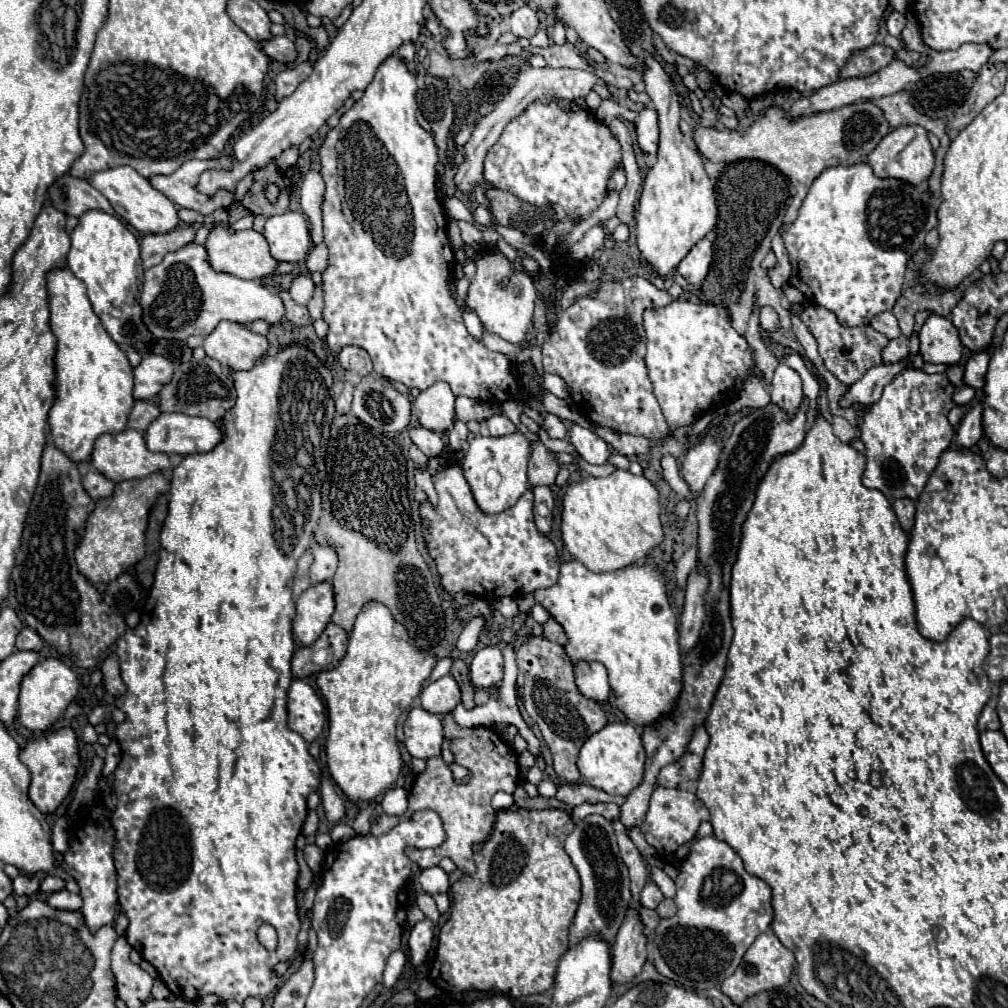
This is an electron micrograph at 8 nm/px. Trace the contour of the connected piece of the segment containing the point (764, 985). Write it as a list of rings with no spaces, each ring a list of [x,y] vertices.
[[[768,930],[756,938],[756,942],[744,954],[738,970],[722,982],[720,990],[736,1006],[742,1006],[752,994],[760,994],[764,990],[774,990],[774,988],[784,986],[790,980],[792,970],[794,970],[794,954],[782,946],[782,942],[776,938],[776,934],[772,930]]]

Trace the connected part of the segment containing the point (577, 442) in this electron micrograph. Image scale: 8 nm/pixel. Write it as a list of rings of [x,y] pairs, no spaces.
[[[574,424],[570,428],[570,442],[574,444],[576,452],[590,464],[596,464],[596,466],[604,466],[608,462],[608,456],[610,456],[610,446],[600,438],[596,436],[594,432]]]

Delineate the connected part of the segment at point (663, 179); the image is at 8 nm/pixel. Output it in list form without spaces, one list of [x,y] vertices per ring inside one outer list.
[[[652,50],[644,58],[644,84],[654,110],[658,112],[660,124],[660,148],[658,160],[650,168],[642,184],[642,196],[636,212],[636,244],[642,252],[642,260],[662,278],[672,276],[680,260],[692,250],[692,246],[702,240],[718,220],[716,196],[712,182],[708,180],[700,154],[684,144],[684,134],[680,132],[680,102],[670,76],[664,72],[660,62],[654,58]]]

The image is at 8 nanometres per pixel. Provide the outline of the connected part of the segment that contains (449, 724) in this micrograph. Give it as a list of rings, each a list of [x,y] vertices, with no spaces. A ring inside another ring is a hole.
[[[452,714],[442,716],[442,726],[444,726],[446,740],[450,742],[450,750],[456,758],[456,764],[464,766],[470,772],[470,776],[466,782],[460,784],[454,780],[454,774],[444,766],[442,758],[428,760],[426,770],[418,774],[416,784],[408,796],[406,816],[410,816],[416,810],[422,810],[422,808],[430,808],[430,810],[438,812],[444,822],[448,838],[440,848],[430,848],[430,850],[406,848],[406,855],[421,869],[438,866],[438,862],[444,856],[448,856],[464,874],[474,874],[476,872],[476,864],[472,858],[474,844],[482,844],[488,838],[488,834],[492,832],[492,826],[494,826],[494,818],[496,818],[496,810],[490,806],[490,800],[498,790],[514,794],[514,790],[518,786],[518,774],[520,774],[518,754],[492,728],[484,728],[484,726],[462,728],[454,722]]]

